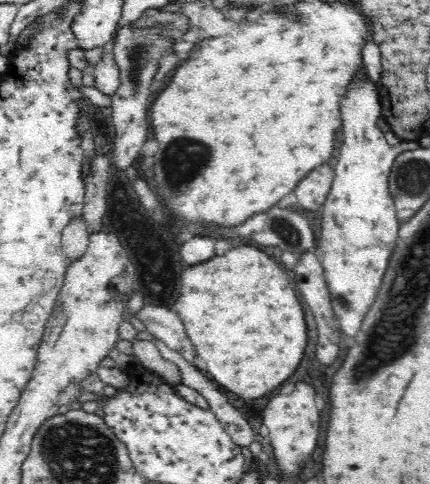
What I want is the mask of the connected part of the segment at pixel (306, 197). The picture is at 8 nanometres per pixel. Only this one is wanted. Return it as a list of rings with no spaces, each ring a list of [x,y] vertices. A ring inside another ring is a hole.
[[[323,165],[315,169],[309,177],[305,177],[303,183],[299,183],[295,189],[299,205],[307,211],[320,211],[329,195],[334,175],[333,168]]]

